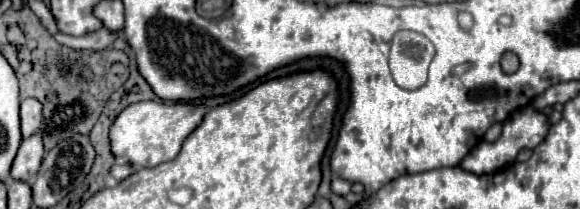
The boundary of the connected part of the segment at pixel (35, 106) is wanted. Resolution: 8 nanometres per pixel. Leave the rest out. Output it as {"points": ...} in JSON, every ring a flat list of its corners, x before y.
{"points":[[26,98,20,102,20,120,22,120,22,136,32,136,42,124,42,102,36,98]]}

